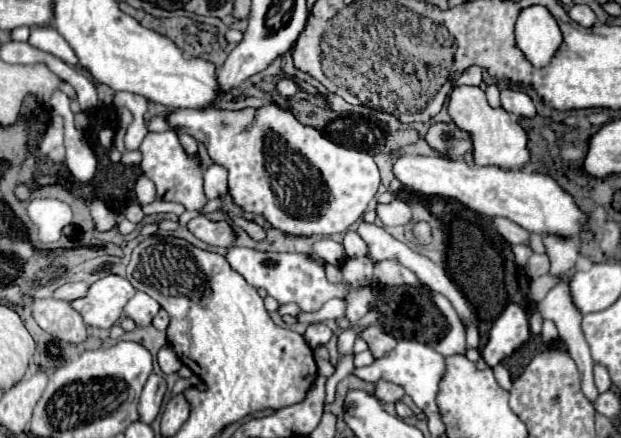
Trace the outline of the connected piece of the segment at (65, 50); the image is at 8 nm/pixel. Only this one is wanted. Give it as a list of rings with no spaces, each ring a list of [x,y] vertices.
[[[45,25],[45,27],[33,27],[31,29],[31,37],[29,37],[29,45],[33,45],[33,47],[37,47],[37,49],[41,49],[41,51],[47,51],[47,53],[51,53],[51,55],[55,55],[55,57],[59,57],[59,59],[63,59],[67,65],[73,65],[73,67],[79,67],[79,69],[83,69],[81,65],[79,65],[79,59],[75,57],[75,51],[67,45],[67,41],[57,33],[57,29],[53,27],[53,25]]]

